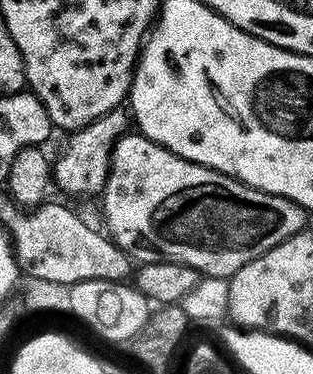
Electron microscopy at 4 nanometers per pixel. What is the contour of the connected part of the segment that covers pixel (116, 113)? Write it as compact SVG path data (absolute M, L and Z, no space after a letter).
M120 108L105 112L105 116L97 116L97 120L93 120L93 124L85 124L85 128L70 131L66 135L67 143L64 144L63 151L53 158L54 189L59 189L61 193L68 194L71 198L102 195L111 167L111 153L117 140L128 133L128 130L128 111Z

